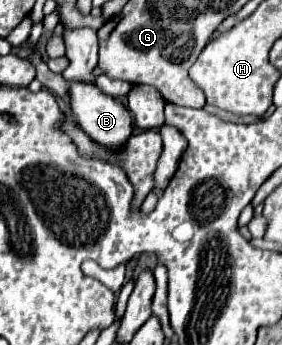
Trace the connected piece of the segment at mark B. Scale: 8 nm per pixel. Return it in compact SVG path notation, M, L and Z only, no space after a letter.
M70 83L70 99L68 99L70 111L76 117L78 125L84 129L84 133L88 133L96 143L116 149L120 147L128 135L132 135L132 117L130 111L118 103L116 99L104 95L94 83Z

